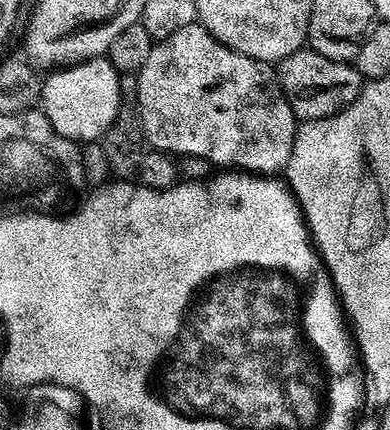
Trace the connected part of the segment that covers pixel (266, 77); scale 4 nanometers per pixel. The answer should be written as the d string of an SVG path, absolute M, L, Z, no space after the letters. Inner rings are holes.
M199 22L186 25L186 29L178 29L178 33L170 33L170 37L153 42L150 49L150 57L146 57L146 65L138 72L137 105L140 109L140 126L144 128L144 138L157 151L167 151L173 157L193 155L194 157L206 157L220 169L239 169L249 173L280 173L287 168L290 161L290 153L294 145L294 137L298 120L290 109L286 97L282 93L276 76L265 64L254 57L246 57L234 49L230 49L224 43L219 43L205 27Z

